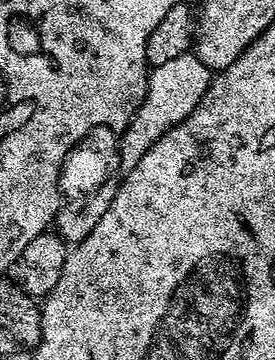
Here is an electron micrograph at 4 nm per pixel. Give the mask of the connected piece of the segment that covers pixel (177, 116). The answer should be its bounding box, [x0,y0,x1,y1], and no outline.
[120,50,213,169]

